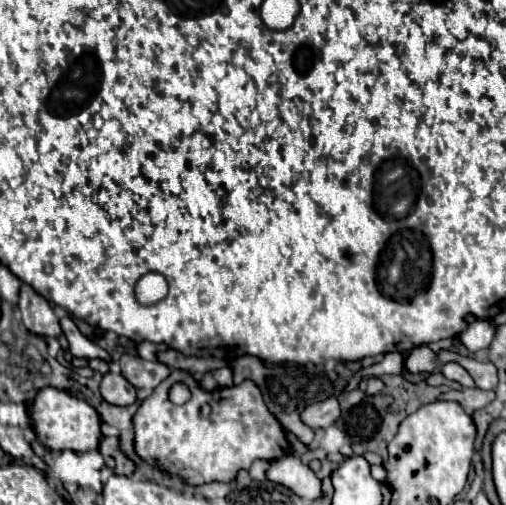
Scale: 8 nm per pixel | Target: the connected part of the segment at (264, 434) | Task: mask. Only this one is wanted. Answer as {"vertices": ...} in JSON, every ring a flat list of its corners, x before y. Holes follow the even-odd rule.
{"vertices":[[181,371,181,383,189,387,191,399,183,405,173,405,169,401,169,389,173,385,173,377,165,379,137,409,137,417,133,417,135,425,135,451,141,459,159,465,167,473,175,473,183,477,191,485,211,483,211,481,231,481,235,479,239,469,249,469,255,459,273,461,289,453,289,443,285,439,285,431,277,417,265,409,261,391,251,381,243,381,241,385,217,389,217,391,203,391,199,383,185,371],[209,405,211,413,203,415,203,407]]}

